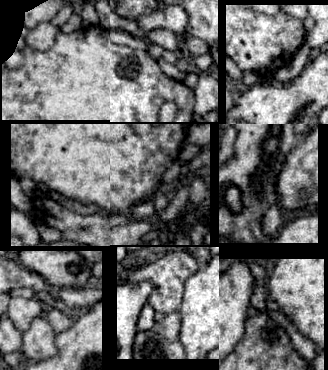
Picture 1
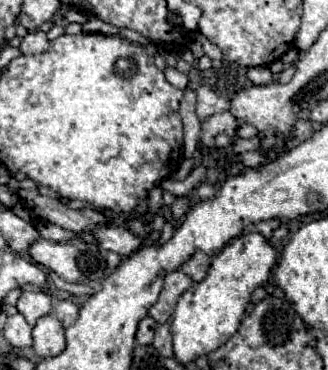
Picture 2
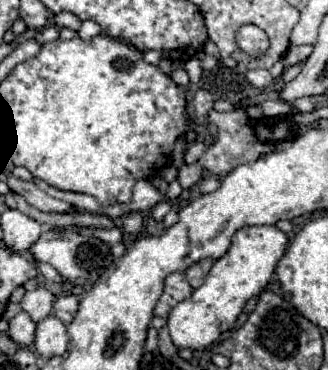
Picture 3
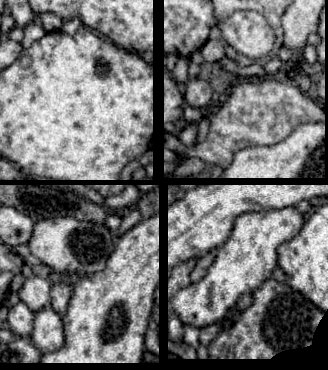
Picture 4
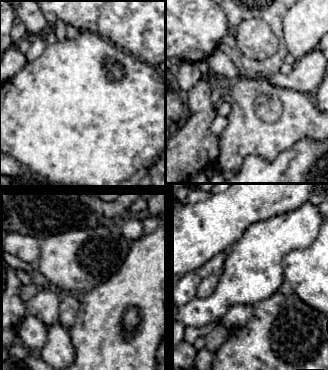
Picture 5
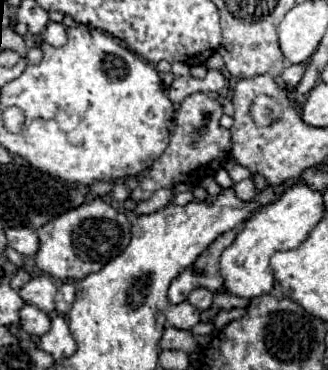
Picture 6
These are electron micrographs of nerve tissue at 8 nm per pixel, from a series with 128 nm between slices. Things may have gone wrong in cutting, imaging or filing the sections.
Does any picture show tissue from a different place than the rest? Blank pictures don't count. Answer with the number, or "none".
none

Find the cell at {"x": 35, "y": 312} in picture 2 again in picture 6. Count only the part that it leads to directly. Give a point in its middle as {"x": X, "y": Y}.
{"x": 40, "y": 292}

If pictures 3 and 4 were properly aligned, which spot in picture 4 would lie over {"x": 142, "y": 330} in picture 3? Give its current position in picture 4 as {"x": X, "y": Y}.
{"x": 137, "y": 323}

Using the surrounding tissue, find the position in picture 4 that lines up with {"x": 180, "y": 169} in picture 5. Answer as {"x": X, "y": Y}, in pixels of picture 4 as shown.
{"x": 175, "y": 164}

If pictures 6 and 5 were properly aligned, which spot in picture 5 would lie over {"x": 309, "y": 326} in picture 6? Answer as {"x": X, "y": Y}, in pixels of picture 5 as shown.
{"x": 319, "y": 325}

